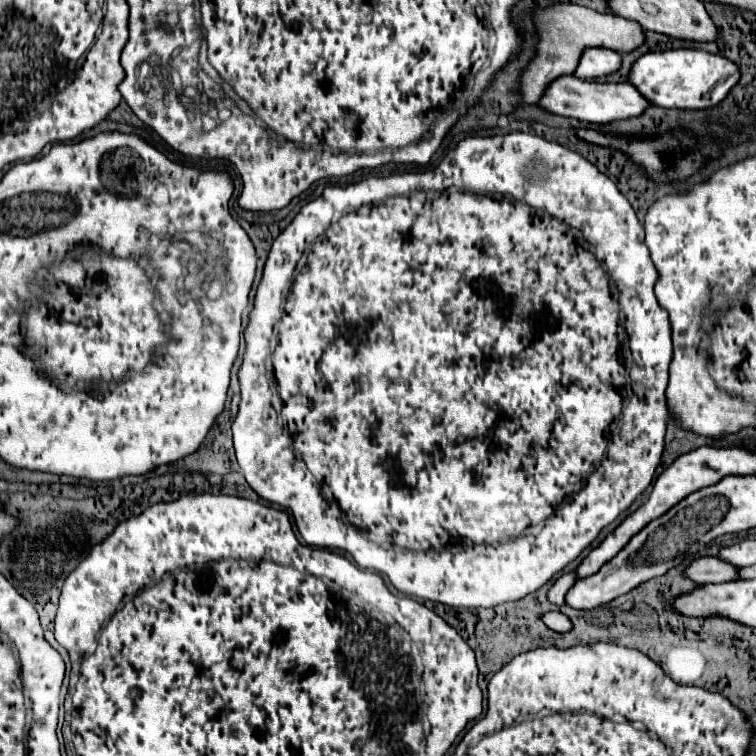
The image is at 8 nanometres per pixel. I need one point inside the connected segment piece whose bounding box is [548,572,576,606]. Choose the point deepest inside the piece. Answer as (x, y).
(556, 594)

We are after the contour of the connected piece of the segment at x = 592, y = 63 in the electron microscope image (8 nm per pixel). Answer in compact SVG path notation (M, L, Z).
M584 48L580 62L576 66L574 76L592 80L598 76L606 76L620 66L620 54L610 48Z

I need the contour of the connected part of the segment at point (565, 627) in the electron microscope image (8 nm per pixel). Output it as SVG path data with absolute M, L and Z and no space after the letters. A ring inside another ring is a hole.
M556 610L554 612L546 612L540 618L550 630L556 630L556 632L568 632L572 628L572 622L562 612L556 612Z

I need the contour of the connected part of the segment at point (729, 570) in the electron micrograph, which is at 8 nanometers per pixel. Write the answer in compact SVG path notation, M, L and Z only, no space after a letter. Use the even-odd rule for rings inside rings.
M704 556L698 560L692 560L690 566L684 570L684 576L692 580L694 584L710 584L710 582L728 582L738 580L736 568L716 556Z

